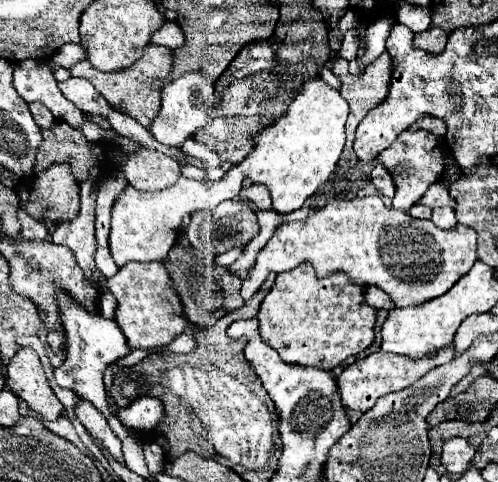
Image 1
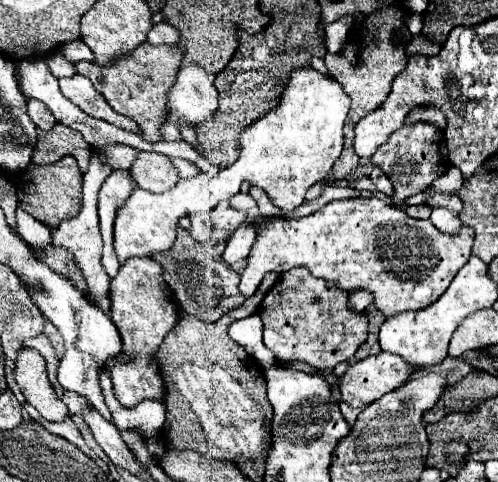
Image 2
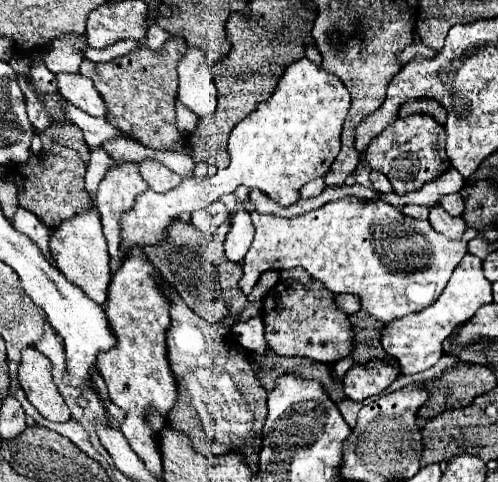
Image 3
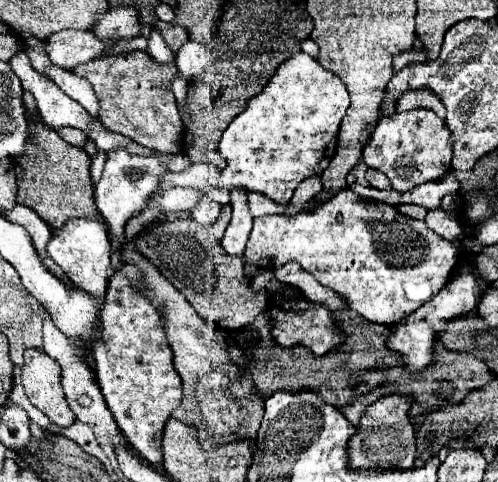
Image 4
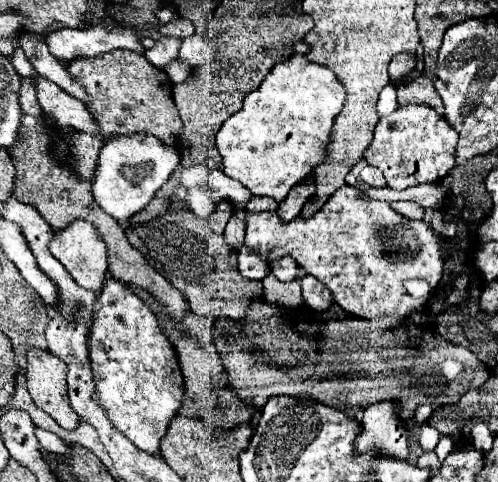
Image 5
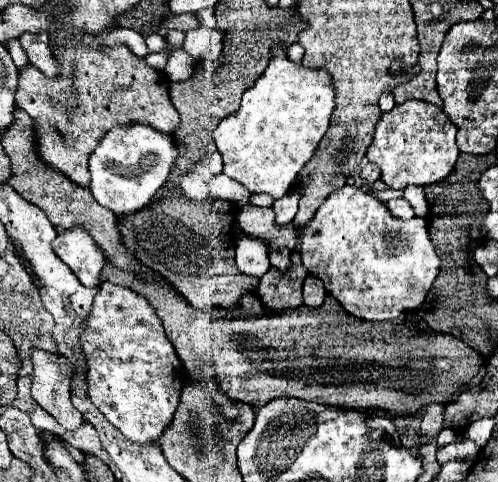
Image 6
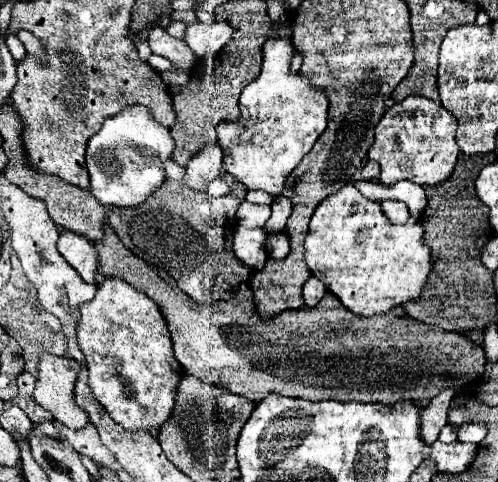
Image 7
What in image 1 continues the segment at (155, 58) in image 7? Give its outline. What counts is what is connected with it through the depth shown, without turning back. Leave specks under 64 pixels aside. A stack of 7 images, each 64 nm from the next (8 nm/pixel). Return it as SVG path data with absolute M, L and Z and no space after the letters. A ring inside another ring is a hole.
M164 22L162 28L152 34L152 44L176 50L180 44L184 44L184 34L176 22Z

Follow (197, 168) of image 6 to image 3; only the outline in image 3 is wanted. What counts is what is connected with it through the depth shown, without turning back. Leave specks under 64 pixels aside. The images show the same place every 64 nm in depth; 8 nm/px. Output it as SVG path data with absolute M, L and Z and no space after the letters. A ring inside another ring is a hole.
M216 200L216 202L212 202L208 208L194 212L194 214L192 214L192 224L210 238L210 236L216 234L216 228L218 228L228 216L230 216L228 208L226 208L220 200Z

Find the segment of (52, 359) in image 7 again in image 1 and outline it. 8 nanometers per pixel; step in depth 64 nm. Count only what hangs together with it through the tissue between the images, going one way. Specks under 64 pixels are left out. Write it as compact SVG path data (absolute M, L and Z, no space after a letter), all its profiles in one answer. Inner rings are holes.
M20 348L10 360L6 384L46 420L56 420L64 412L60 400L56 400L56 394L46 380L40 358L32 348Z

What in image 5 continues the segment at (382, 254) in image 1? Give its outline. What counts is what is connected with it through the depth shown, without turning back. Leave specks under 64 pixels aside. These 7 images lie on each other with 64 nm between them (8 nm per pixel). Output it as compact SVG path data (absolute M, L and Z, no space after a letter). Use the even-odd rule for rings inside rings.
M342 186L336 190L326 204L310 218L294 218L286 224L280 222L276 212L248 212L246 210L246 246L268 262L292 256L308 274L316 276L334 296L334 300L352 316L370 320L380 314L400 314L408 316L436 290L436 284L442 278L444 256L442 246L434 238L432 228L424 220L408 220L396 214L388 202L378 202L368 198L354 186Z

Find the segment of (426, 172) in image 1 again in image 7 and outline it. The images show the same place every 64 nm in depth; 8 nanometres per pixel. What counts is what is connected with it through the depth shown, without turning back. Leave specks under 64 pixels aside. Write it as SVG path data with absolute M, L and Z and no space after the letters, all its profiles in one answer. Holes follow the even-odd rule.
M408 96L402 102L396 102L376 124L374 144L368 150L368 158L378 162L382 168L378 176L380 182L396 184L400 180L410 180L420 186L434 186L450 178L460 154L460 148L454 140L456 128L458 120L454 114L444 110L436 100L428 100L424 96Z

